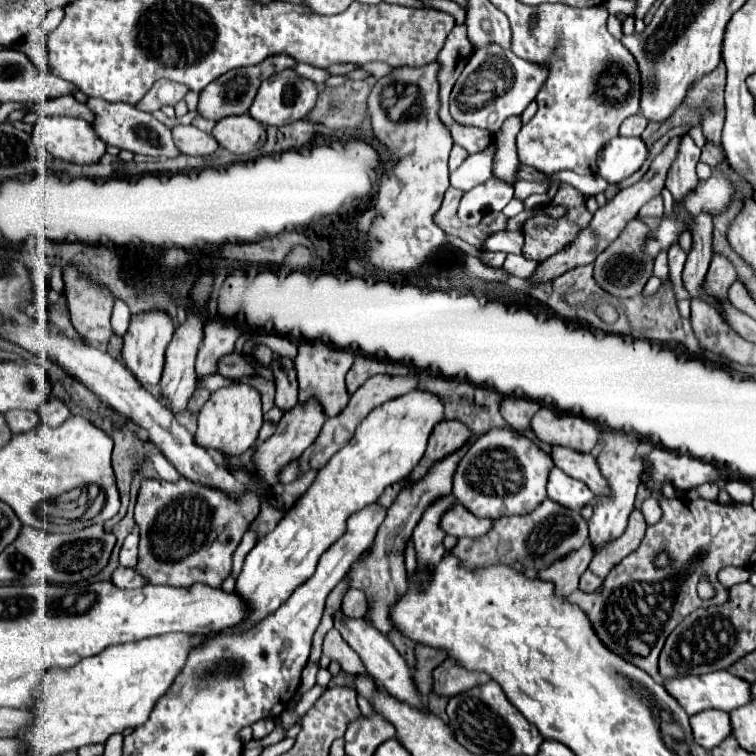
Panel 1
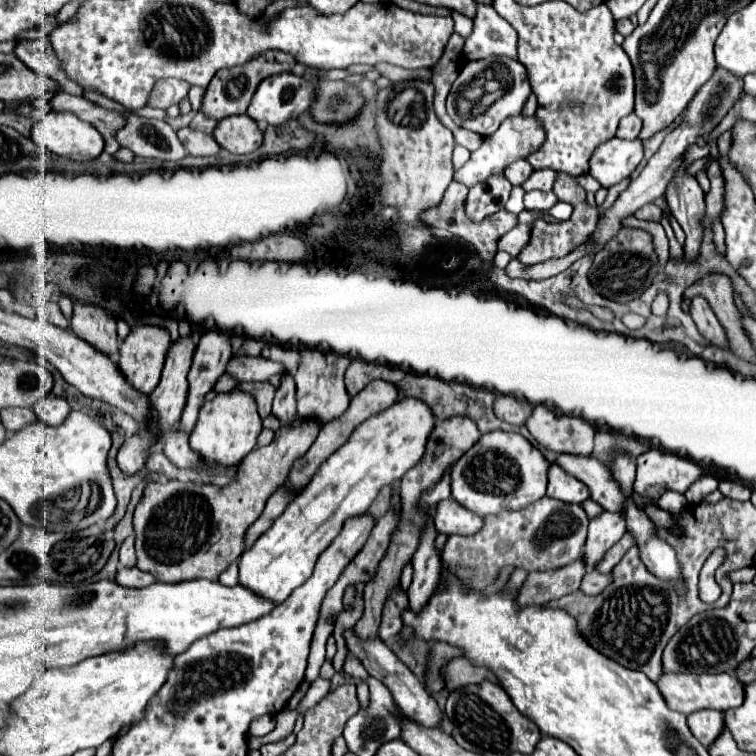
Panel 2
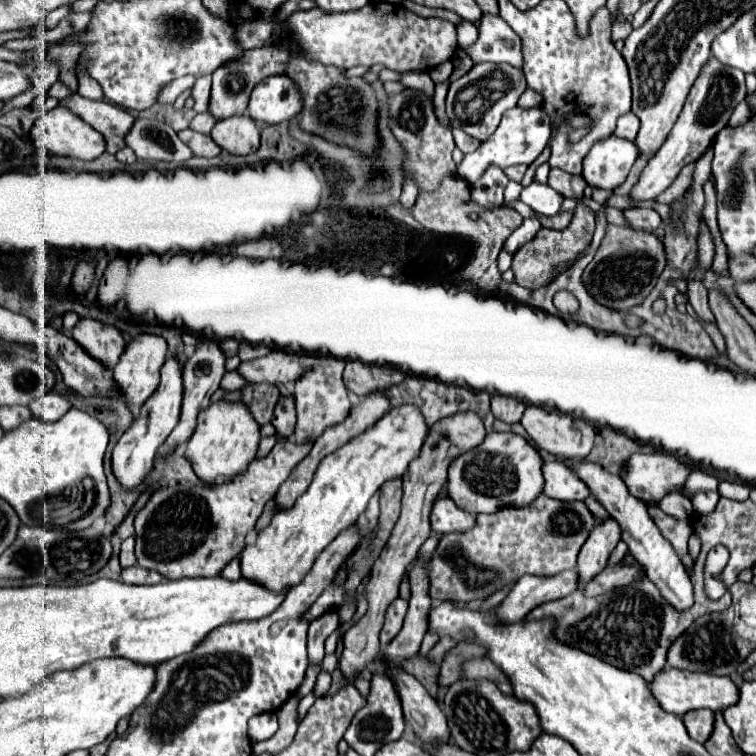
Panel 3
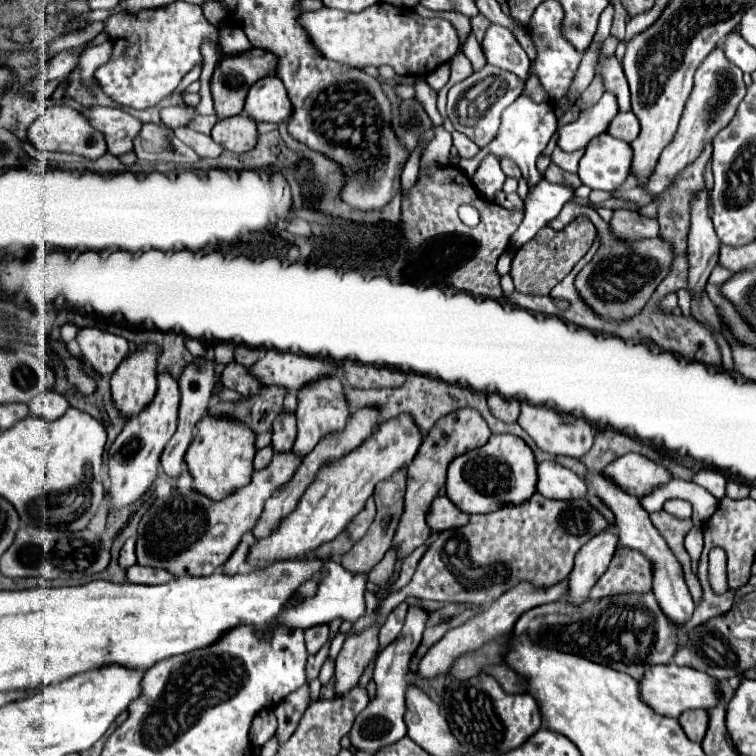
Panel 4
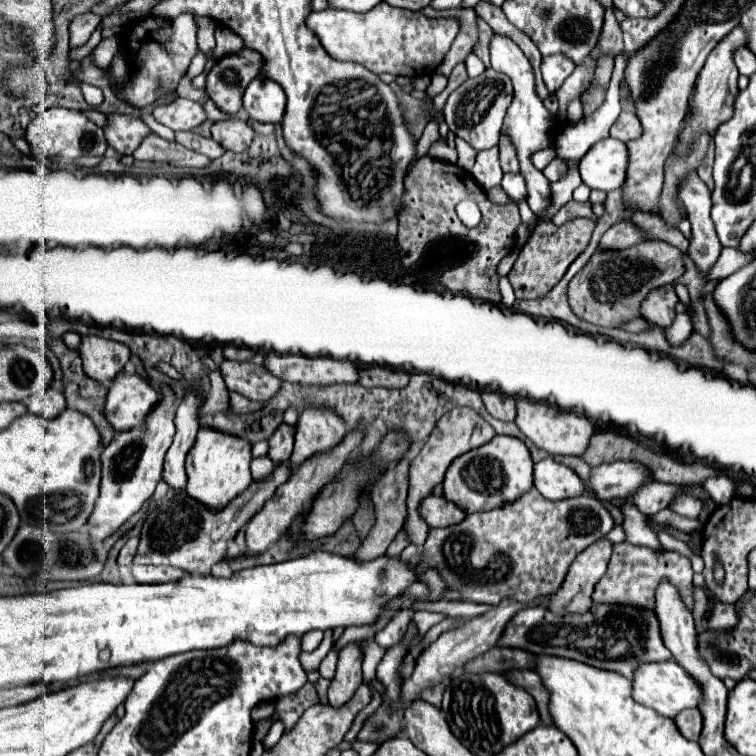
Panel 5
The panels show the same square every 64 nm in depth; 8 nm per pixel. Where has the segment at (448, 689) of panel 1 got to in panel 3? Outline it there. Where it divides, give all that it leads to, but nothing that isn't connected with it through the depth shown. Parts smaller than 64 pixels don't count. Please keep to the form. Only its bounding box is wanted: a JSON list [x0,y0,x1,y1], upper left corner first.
[464,658,512,694]

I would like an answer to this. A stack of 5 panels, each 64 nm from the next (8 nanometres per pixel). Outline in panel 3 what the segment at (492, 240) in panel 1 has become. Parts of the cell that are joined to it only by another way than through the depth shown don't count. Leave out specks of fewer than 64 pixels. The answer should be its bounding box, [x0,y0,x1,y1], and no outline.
[504,218,540,254]

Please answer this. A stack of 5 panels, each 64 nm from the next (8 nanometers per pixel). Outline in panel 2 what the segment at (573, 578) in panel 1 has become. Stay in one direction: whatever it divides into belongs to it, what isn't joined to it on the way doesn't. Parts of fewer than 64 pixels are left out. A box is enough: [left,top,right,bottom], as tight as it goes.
[518,556,586,604]

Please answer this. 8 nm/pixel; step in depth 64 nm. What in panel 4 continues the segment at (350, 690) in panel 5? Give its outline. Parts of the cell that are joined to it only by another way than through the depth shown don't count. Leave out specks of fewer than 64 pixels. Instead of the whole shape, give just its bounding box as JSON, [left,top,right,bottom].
[336,624,380,694]

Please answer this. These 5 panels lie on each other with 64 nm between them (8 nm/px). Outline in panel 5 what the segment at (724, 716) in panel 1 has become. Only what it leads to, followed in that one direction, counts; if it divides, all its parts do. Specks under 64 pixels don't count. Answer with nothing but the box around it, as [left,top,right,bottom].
[674,708,702,742]

